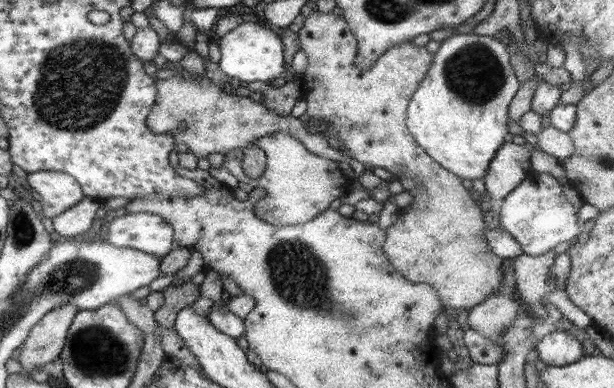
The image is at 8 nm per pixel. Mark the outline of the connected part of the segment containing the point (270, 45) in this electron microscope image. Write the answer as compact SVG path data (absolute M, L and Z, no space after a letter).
M243 23L230 30L218 41L220 48L219 70L226 76L247 82L269 83L275 78L286 76L288 69L284 65L283 46L274 29L259 23Z

